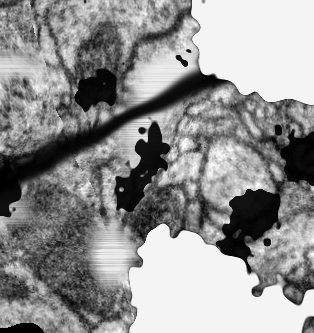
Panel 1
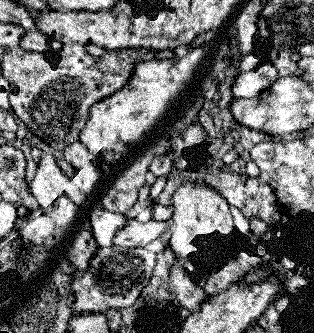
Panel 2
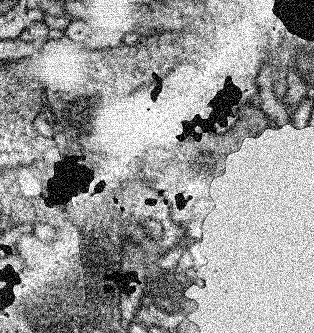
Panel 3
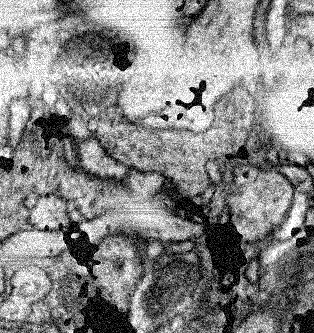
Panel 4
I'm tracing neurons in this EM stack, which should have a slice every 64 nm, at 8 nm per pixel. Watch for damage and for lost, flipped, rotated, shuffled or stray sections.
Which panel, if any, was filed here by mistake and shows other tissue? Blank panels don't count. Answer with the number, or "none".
none

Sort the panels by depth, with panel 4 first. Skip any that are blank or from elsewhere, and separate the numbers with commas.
4, 2, 1, 3

